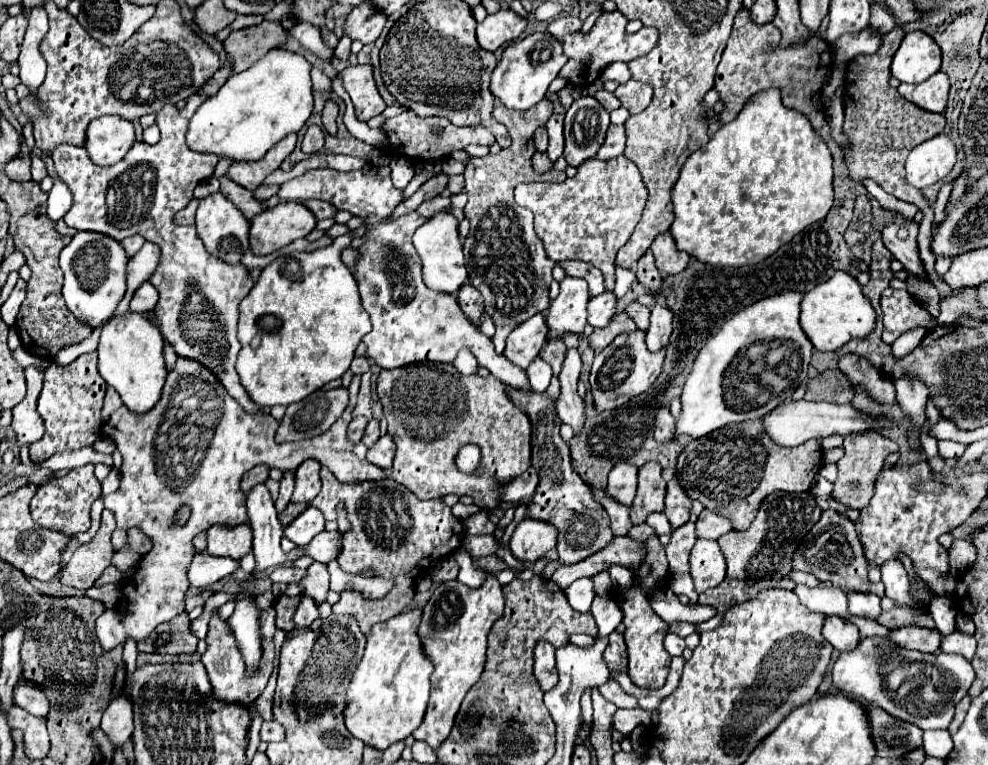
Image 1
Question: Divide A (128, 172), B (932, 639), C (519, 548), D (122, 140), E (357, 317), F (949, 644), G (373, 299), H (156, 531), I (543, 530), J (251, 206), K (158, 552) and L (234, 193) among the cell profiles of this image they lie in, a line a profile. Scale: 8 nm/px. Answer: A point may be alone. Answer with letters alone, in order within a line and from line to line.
A
B
C I
D
E
F
G
H K
J L

